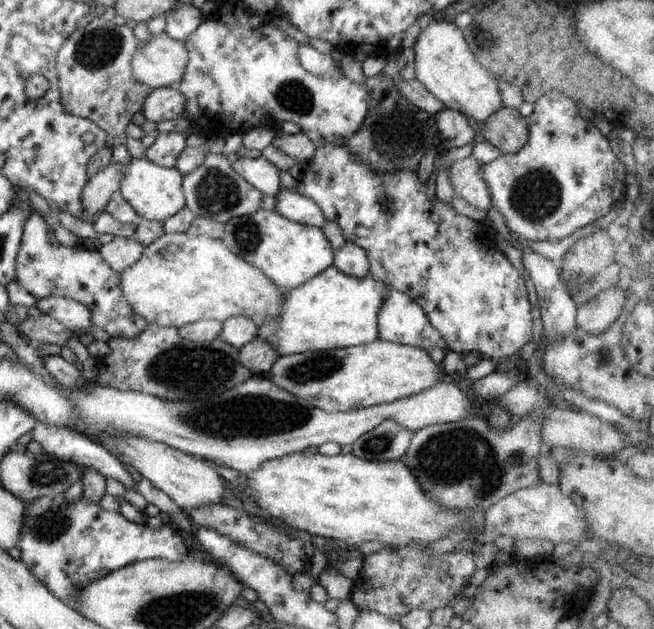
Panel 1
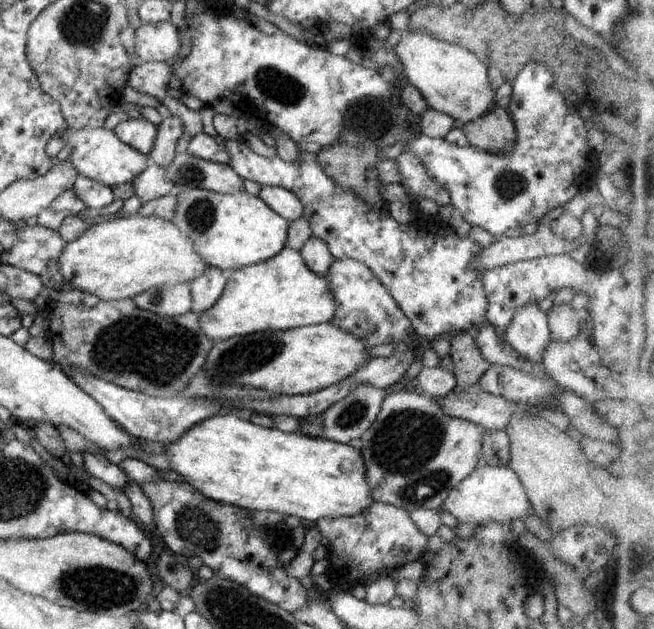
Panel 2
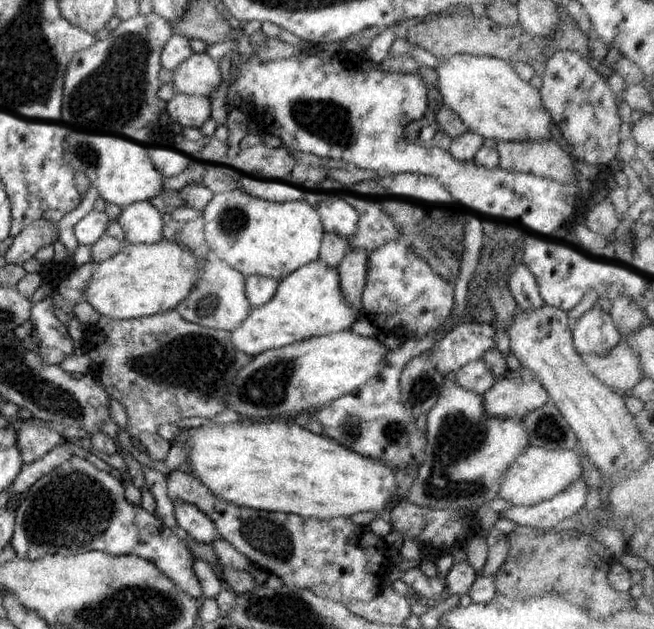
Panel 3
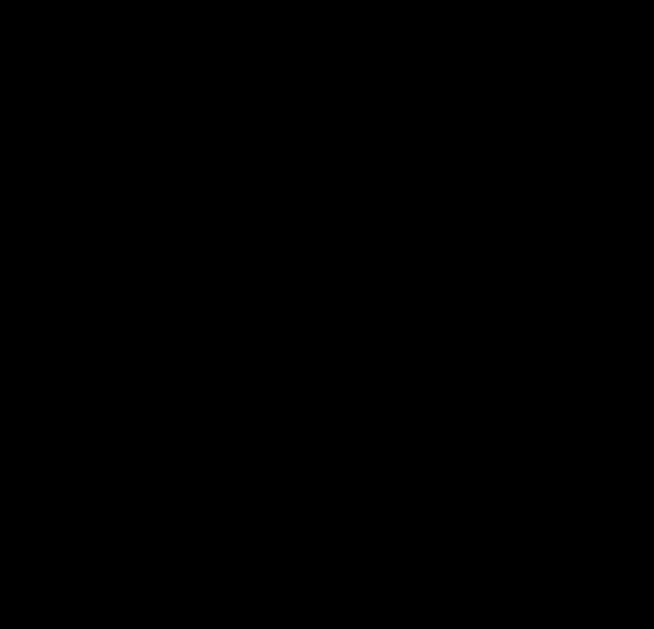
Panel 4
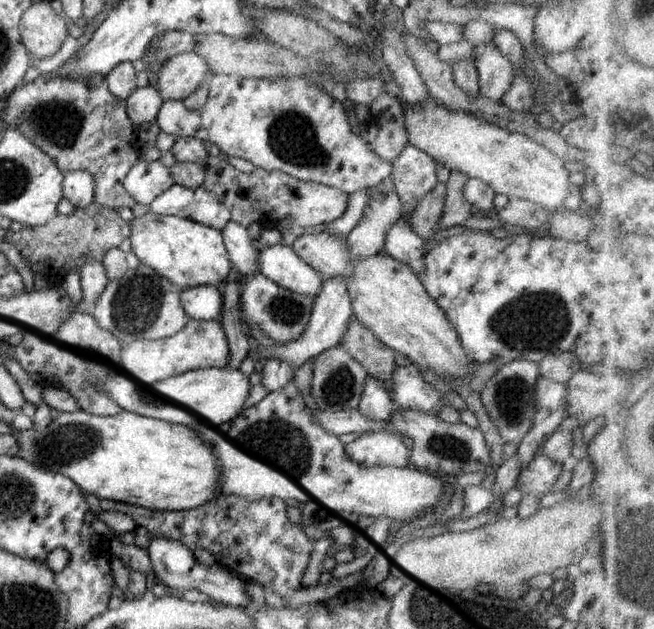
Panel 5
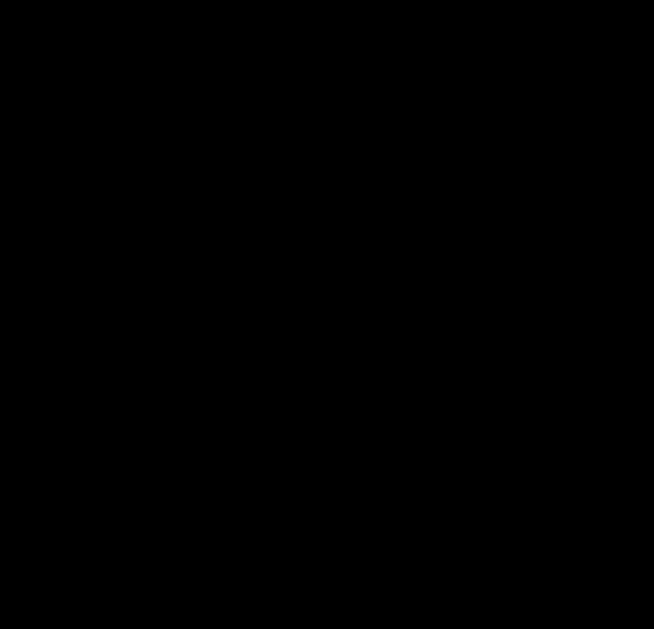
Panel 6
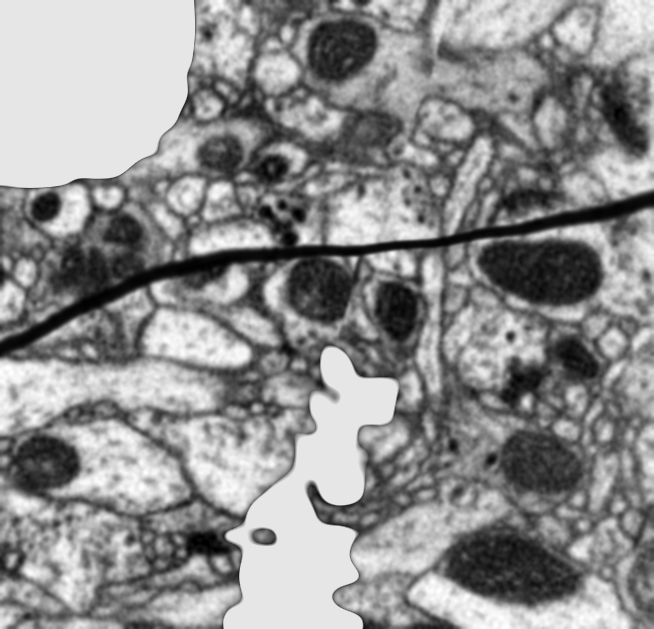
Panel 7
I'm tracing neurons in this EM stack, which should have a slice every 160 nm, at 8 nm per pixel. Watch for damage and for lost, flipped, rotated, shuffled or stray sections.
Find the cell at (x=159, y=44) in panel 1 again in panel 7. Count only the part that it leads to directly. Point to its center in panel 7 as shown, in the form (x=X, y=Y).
(x=276, y=74)

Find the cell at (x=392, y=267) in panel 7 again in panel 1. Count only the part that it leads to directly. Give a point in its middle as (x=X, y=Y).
(x=293, y=207)

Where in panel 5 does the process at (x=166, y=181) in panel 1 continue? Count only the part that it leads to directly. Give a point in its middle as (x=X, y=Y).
(x=17, y=180)

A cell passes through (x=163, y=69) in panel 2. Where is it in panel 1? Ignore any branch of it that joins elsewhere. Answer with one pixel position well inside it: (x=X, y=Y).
(x=162, y=105)

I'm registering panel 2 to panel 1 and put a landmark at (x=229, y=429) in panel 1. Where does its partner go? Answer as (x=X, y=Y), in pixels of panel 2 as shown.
(x=189, y=406)

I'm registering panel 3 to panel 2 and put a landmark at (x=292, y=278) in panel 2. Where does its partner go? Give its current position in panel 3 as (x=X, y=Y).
(x=340, y=279)

